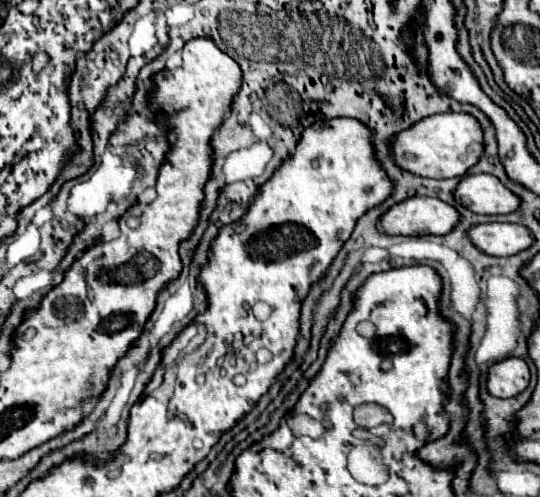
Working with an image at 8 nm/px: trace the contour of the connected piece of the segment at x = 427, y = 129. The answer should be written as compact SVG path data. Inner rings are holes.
M443 113L425 117L409 129L395 133L389 145L393 161L399 169L419 177L447 179L465 175L465 171L477 163L483 149L483 133L475 117L469 117L467 113Z

